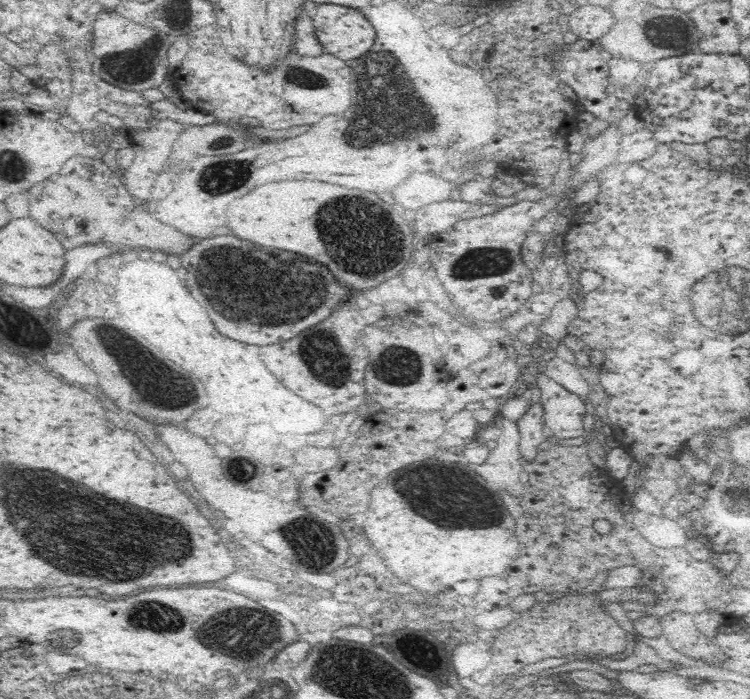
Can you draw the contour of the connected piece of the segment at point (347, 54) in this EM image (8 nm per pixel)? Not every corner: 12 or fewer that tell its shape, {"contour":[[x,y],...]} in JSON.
{"contour":[[320,4],[310,16],[327,53],[351,63],[376,40],[361,10]]}

